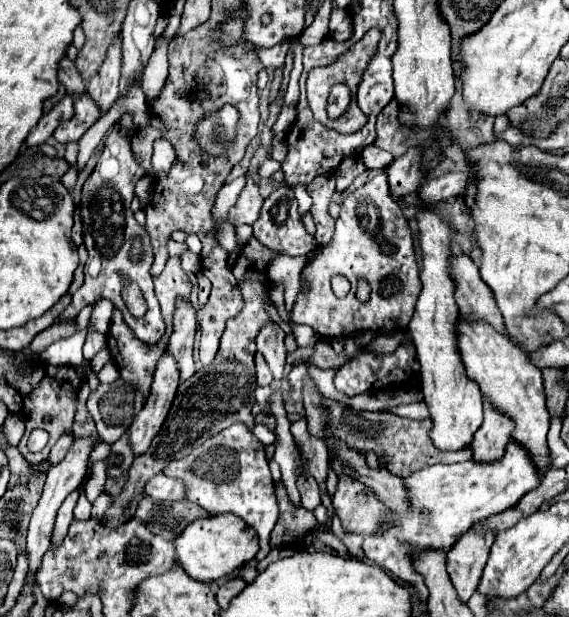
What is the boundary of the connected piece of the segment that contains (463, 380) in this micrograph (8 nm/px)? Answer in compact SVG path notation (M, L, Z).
M432 211L418 213L420 245L424 251L424 267L420 273L422 293L416 303L414 317L408 325L408 333L414 339L418 361L420 361L420 381L424 403L428 403L432 429L430 439L440 451L460 451L472 443L474 433L482 423L482 393L476 383L472 383L460 361L456 347L456 321L458 305L454 301L454 281L450 277L450 227L440 215Z

